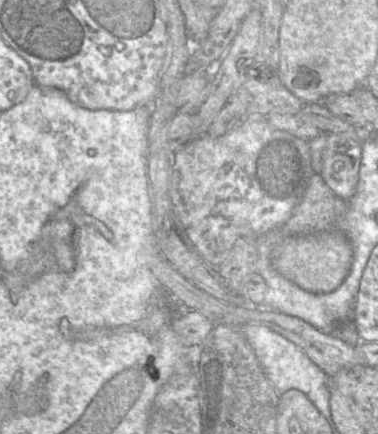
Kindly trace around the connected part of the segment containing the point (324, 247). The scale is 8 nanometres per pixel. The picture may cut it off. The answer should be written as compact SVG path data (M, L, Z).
M335 230L290 237L271 252L272 266L279 274L303 290L319 294L334 291L348 275L352 261L350 241Z

